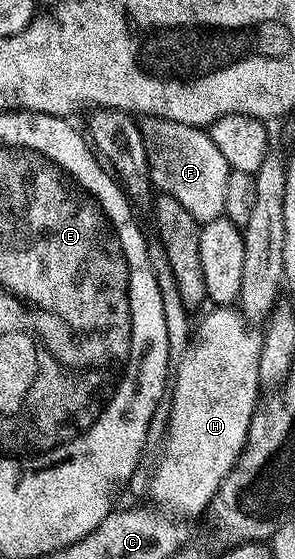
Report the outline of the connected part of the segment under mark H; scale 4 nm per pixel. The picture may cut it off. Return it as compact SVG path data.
M216 305L213 311L201 321L188 343L188 348L180 355L180 364L175 364L174 378L170 383L170 419L168 431L162 442L164 456L150 471L150 498L165 512L176 517L200 515L209 510L214 493L222 481L234 469L250 429L252 414L256 412L262 395L258 377L258 353L261 332L256 331L251 322L232 305Z

